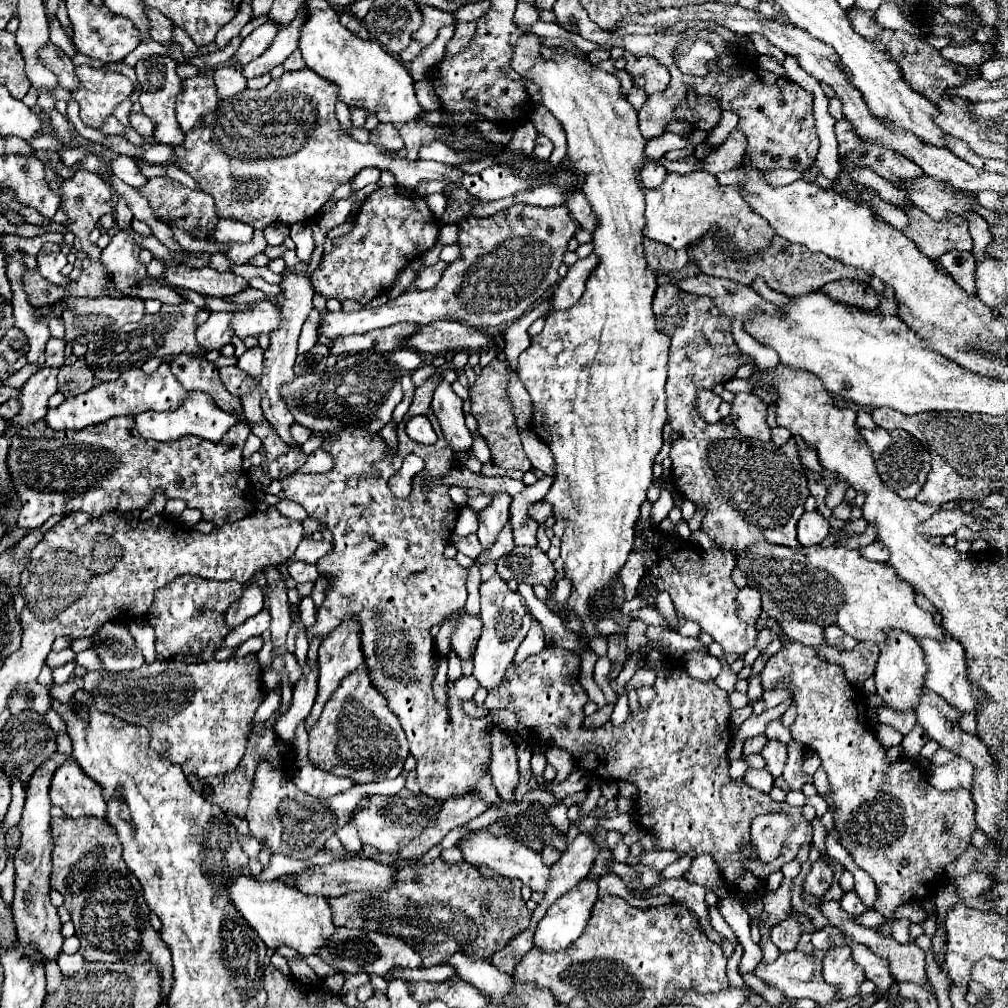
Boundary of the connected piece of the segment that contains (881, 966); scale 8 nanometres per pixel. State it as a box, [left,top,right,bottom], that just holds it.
[849,942,895,992]

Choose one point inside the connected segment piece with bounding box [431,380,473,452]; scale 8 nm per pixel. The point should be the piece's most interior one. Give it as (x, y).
(447, 406)

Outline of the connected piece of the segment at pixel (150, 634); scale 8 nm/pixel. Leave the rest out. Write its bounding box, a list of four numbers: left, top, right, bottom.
[129,622,156,662]

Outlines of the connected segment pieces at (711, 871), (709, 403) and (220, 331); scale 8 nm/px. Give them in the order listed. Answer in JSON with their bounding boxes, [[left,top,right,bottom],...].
[[685,854,723,890],[697,390,723,424],[193,312,231,356]]

